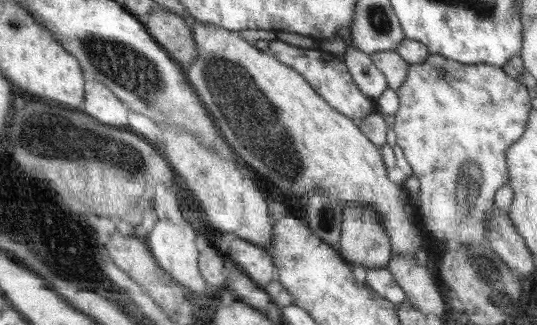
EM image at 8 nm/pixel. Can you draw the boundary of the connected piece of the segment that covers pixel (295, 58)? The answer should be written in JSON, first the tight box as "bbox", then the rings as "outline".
{"bbox":[268,39,377,120],"outline":[[[278,39],[269,41],[268,53],[303,74],[332,106],[353,120],[363,120],[363,117],[377,111],[376,101],[359,89],[358,83],[351,77],[350,70],[346,69],[346,65],[340,59],[336,59],[335,54],[320,49],[299,48]]]}

